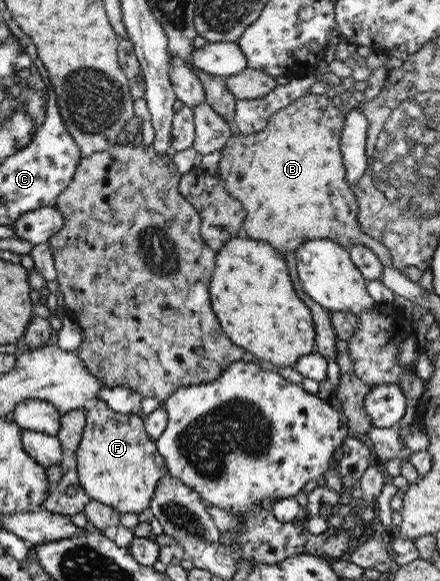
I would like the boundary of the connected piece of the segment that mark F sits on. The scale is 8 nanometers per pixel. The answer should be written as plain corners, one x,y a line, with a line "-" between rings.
101,400
85,408
85,424
75,457
75,471
82,491
90,500
108,505
118,513
144,511
158,480
167,475
164,459
144,431
142,415
116,413

